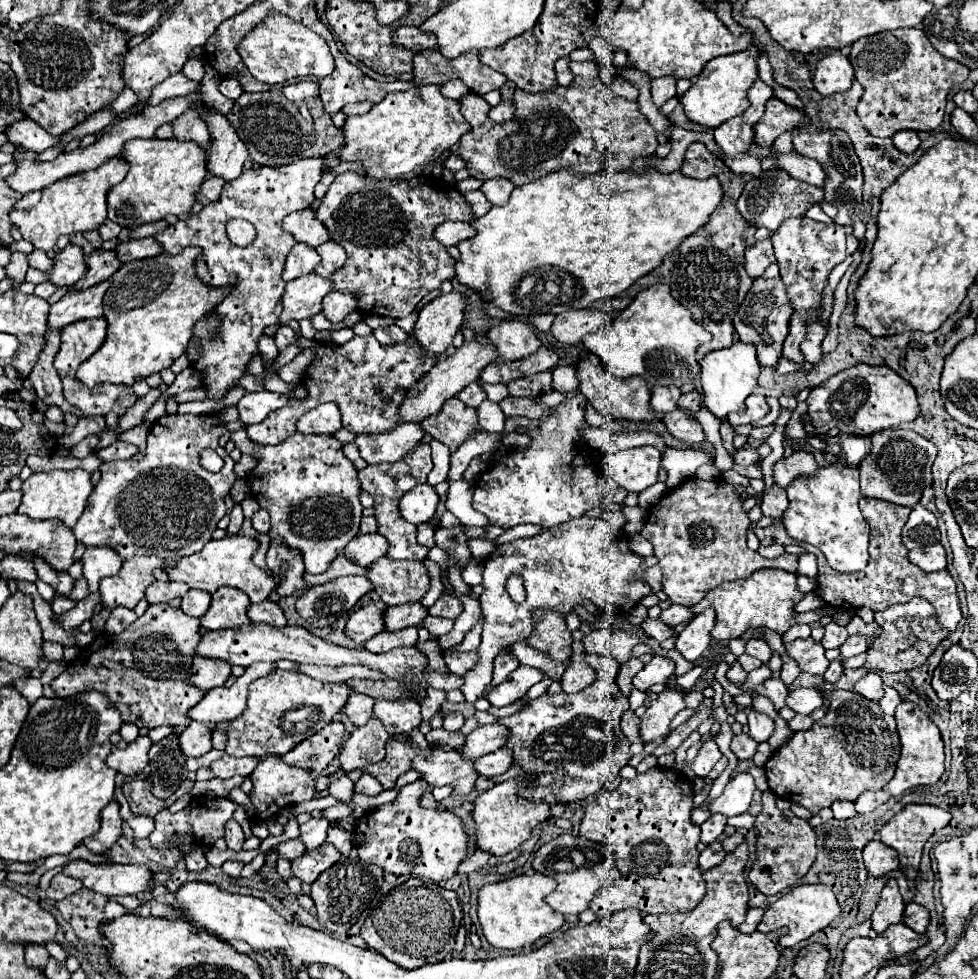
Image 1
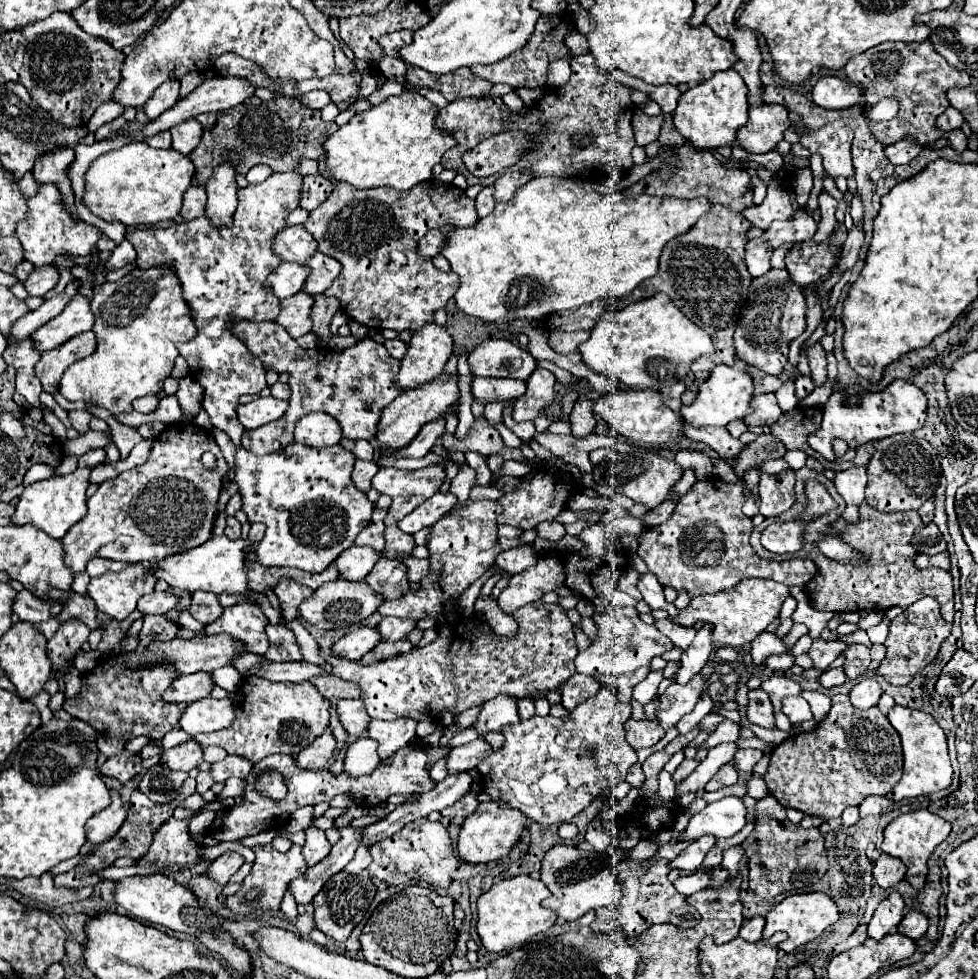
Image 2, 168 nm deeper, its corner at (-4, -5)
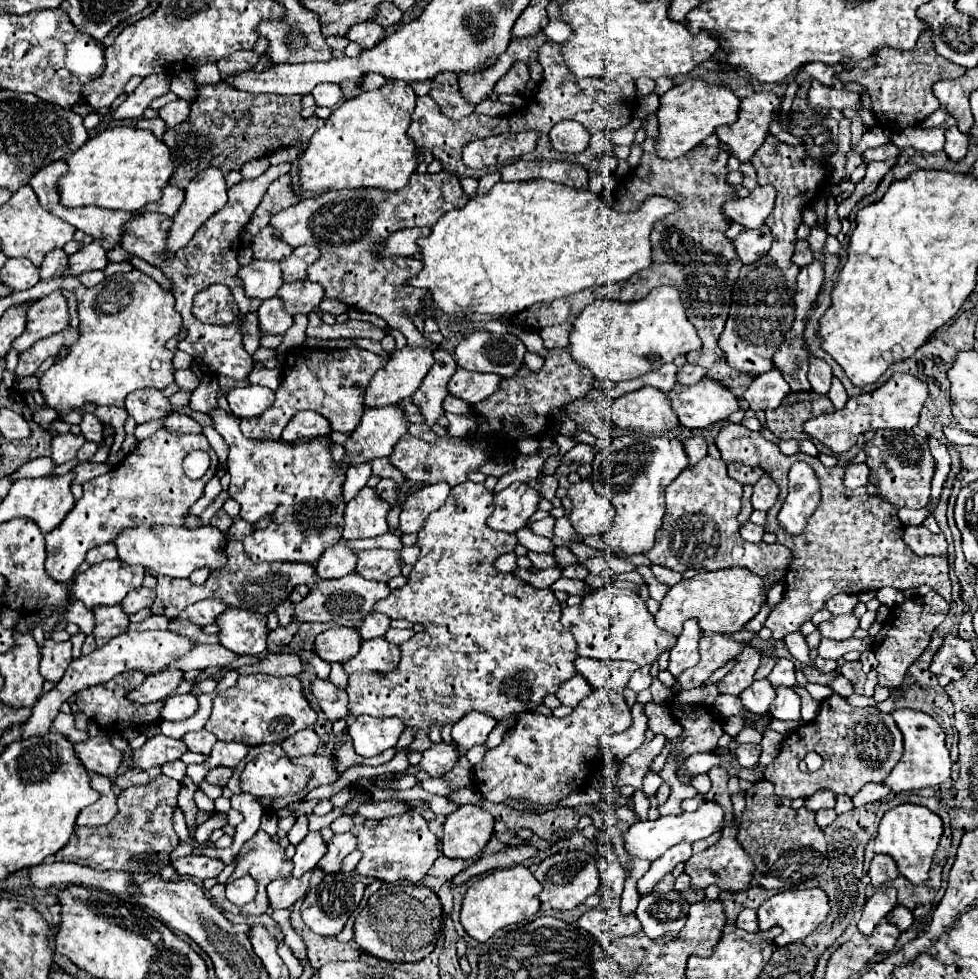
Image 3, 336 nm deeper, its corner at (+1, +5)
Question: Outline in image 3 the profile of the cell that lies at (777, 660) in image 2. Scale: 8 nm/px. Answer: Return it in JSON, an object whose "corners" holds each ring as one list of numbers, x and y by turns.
{"corners":[[796,631,796,633,788,635,788,637,784,639,784,645,786,645,786,649,792,653,792,657,794,657,794,659,798,659,798,661,800,661,800,663,804,663,804,665,814,667,814,663,810,661,810,649,808,649,806,637,804,637,800,631]]}

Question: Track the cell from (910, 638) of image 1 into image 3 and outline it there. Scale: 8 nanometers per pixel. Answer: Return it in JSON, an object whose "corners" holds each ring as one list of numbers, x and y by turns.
{"corners":[[930,591,928,595,918,595,918,597,906,599,902,605,896,605,890,609,888,621,882,625,880,633,872,639,872,651,878,659,876,671,878,671,880,685,884,685,888,689,896,689,904,681,908,667,928,647,932,631,944,621,948,609,950,609,950,603,934,591]]}

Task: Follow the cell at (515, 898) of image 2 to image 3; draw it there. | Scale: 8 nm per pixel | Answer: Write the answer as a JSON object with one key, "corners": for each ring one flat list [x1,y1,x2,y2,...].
{"corners":[[514,865,508,869,498,869,490,875,484,875,482,879,478,879,468,887,460,909,460,923,472,939,488,941,492,933,496,933,498,929,532,919,540,911,540,901,538,901,540,891,542,885,528,871,528,867]]}

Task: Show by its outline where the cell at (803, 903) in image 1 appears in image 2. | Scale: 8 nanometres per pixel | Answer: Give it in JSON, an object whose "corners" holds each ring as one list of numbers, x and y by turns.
{"corners":[[801,893,801,895,791,895,791,897,783,899,781,903,777,903,767,913,765,919,767,919,767,925,763,929,765,939,769,939,777,931,785,931,791,941,795,941,797,945,803,945,803,943,817,939,829,925,833,925,839,919,839,911,837,911,837,905,833,903,833,899,825,893]]}

